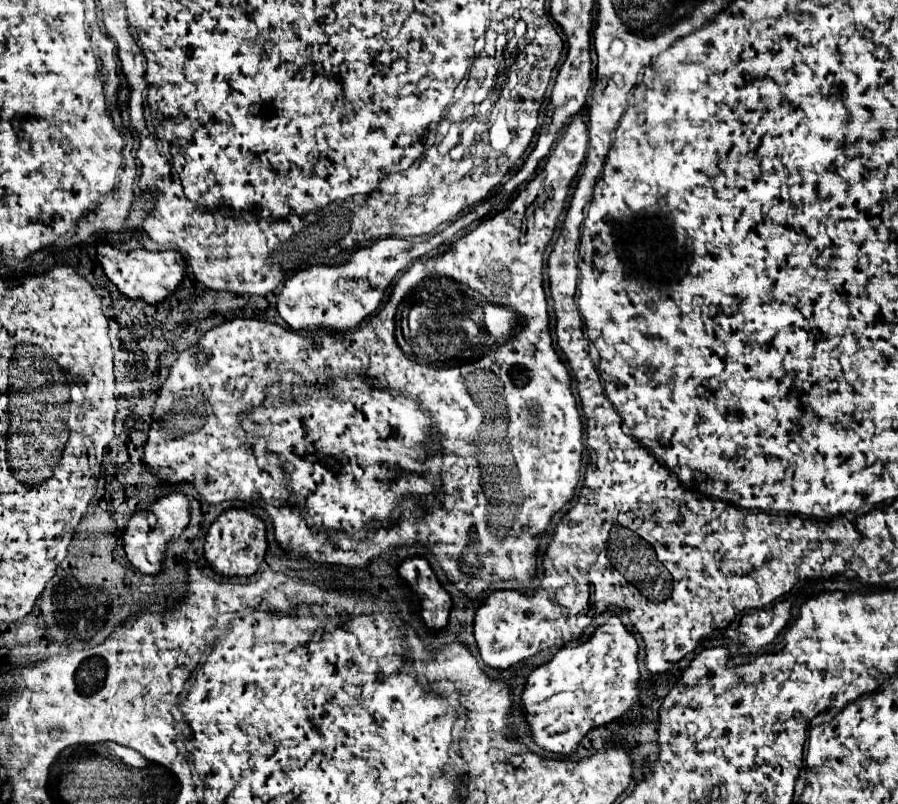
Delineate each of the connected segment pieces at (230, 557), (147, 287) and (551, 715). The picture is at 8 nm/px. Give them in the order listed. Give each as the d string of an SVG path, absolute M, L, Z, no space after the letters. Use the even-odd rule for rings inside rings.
M227 510L217 518L215 524L211 524L203 554L207 562L211 564L213 572L217 572L219 576L223 578L247 576L249 578L259 570L265 550L267 550L265 524L257 516L249 514L247 510Z
M99 240L97 244L97 256L103 264L103 270L107 278L129 298L143 300L143 302L161 302L175 292L179 286L183 274L185 274L185 260L177 250L165 250L165 252L149 252L143 248L123 252L105 240Z
M611 616L609 622L597 628L597 632L583 646L561 648L551 662L535 668L529 674L525 690L521 694L521 708L525 720L529 722L529 730L535 744L559 756L577 754L581 740L591 728L617 720L623 712L629 710L633 702L637 702L639 696L637 680L639 680L639 664L637 664L635 636L621 624L619 616Z

